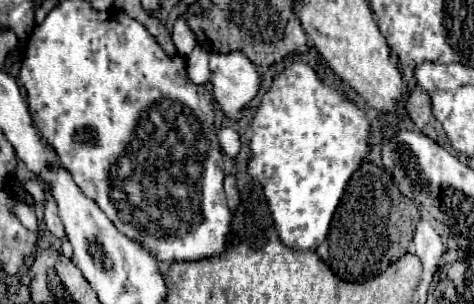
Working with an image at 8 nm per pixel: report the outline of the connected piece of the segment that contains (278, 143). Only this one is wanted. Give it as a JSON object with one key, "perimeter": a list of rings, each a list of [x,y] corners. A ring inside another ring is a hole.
{"perimeter":[[[300,60],[290,62],[274,80],[270,90],[262,96],[256,114],[246,130],[246,144],[252,152],[248,174],[264,188],[268,208],[274,218],[278,238],[290,250],[316,250],[328,234],[332,216],[344,196],[348,180],[370,154],[370,120],[366,112],[356,106],[346,94],[326,86],[316,72]]]}

